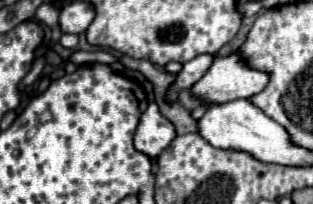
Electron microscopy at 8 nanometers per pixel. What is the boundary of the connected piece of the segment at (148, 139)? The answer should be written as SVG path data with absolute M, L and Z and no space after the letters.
M150 103L134 133L134 147L140 153L154 159L170 145L174 137L176 137L174 125L166 117L162 117L156 103Z

